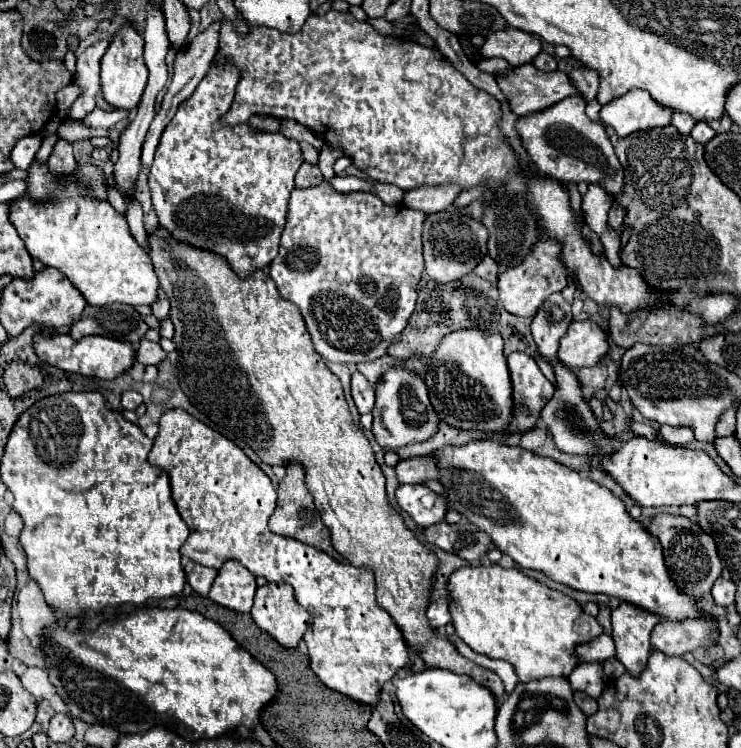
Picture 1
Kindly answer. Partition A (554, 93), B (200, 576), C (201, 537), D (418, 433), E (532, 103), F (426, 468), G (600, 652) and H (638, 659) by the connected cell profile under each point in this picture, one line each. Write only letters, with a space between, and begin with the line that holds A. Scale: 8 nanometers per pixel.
A E
B
C
D
F
G
H

